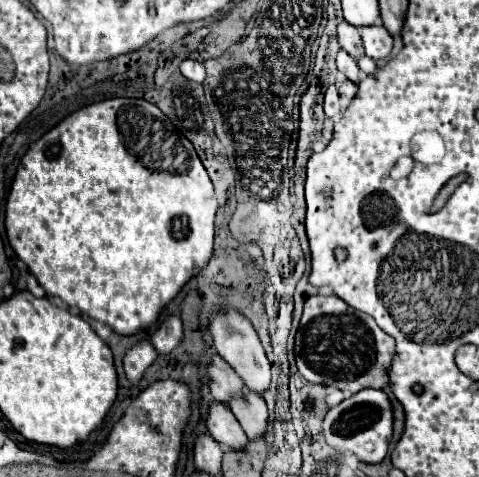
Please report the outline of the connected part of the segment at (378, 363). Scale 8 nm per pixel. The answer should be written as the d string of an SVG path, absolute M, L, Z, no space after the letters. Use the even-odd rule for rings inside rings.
M314 295L304 303L304 317L300 321L294 341L296 367L302 377L320 385L334 385L340 391L384 389L388 383L388 365L394 357L394 339L386 335L376 321L354 311L336 295Z

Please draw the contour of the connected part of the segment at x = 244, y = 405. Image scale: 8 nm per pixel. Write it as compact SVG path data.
M246 389L244 395L240 395L240 399L232 399L230 409L240 421L248 439L256 439L264 435L266 423L268 423L268 409L262 395L256 395L254 391Z

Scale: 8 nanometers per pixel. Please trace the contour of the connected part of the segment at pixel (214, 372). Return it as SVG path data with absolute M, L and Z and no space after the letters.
M214 355L210 359L208 379L210 379L208 383L210 393L216 401L228 403L232 395L240 395L244 391L244 381L240 379L240 375L236 375L236 371L220 355Z

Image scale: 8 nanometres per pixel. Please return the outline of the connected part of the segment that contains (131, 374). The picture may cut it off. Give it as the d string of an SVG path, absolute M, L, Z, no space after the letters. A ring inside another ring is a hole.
M142 341L142 343L136 343L134 347L130 347L124 355L124 373L126 373L128 381L138 383L142 373L152 365L152 361L156 357L158 357L158 353L148 341Z

